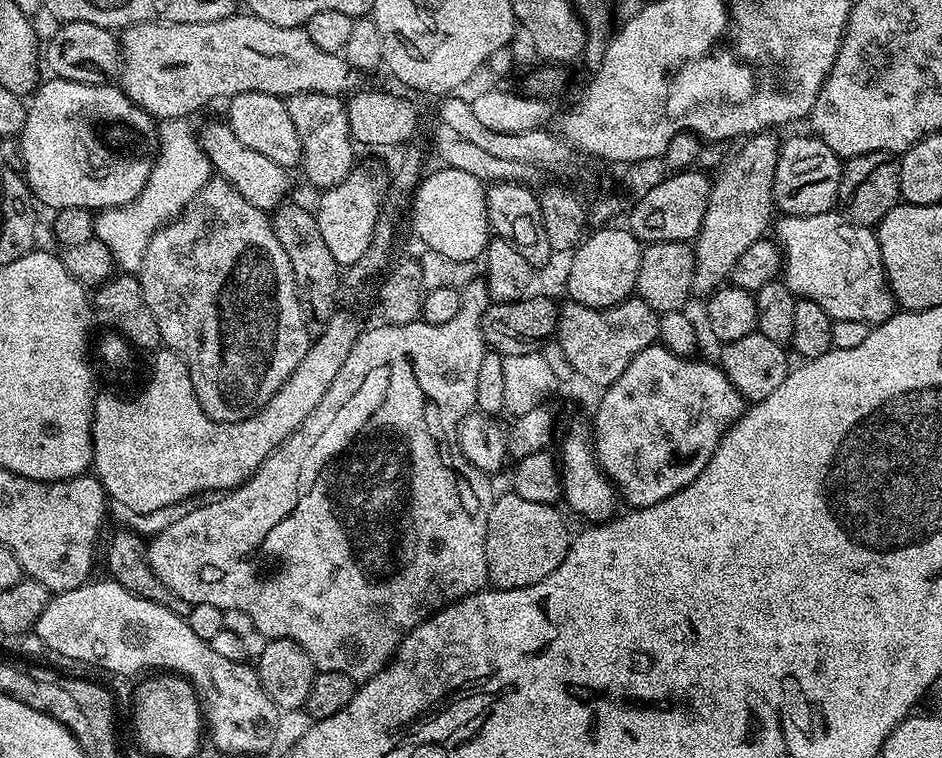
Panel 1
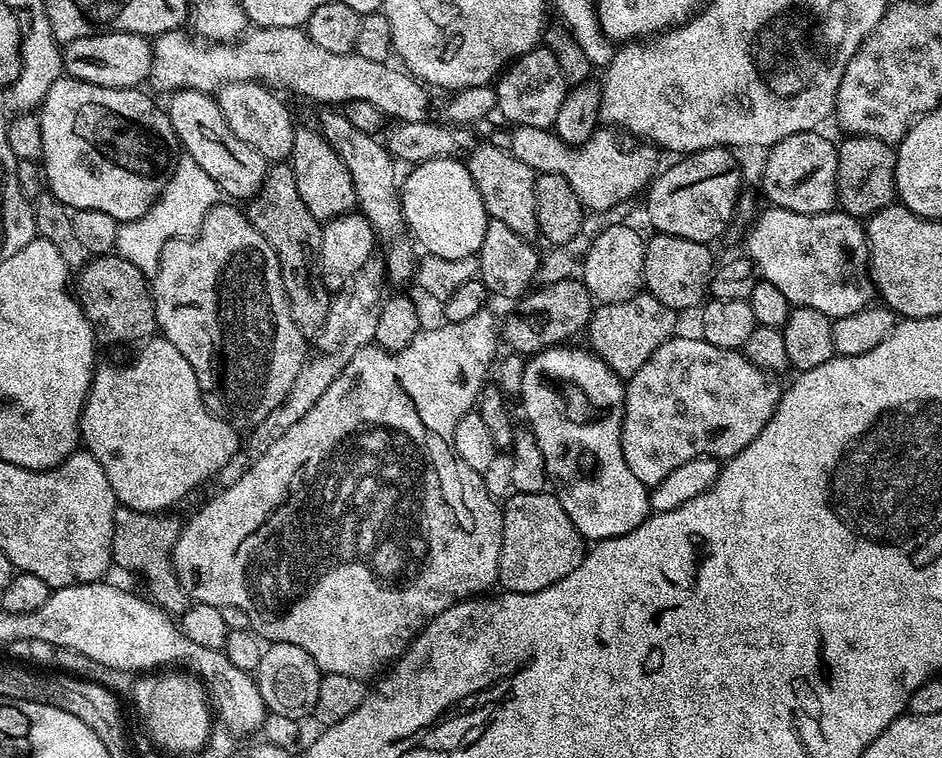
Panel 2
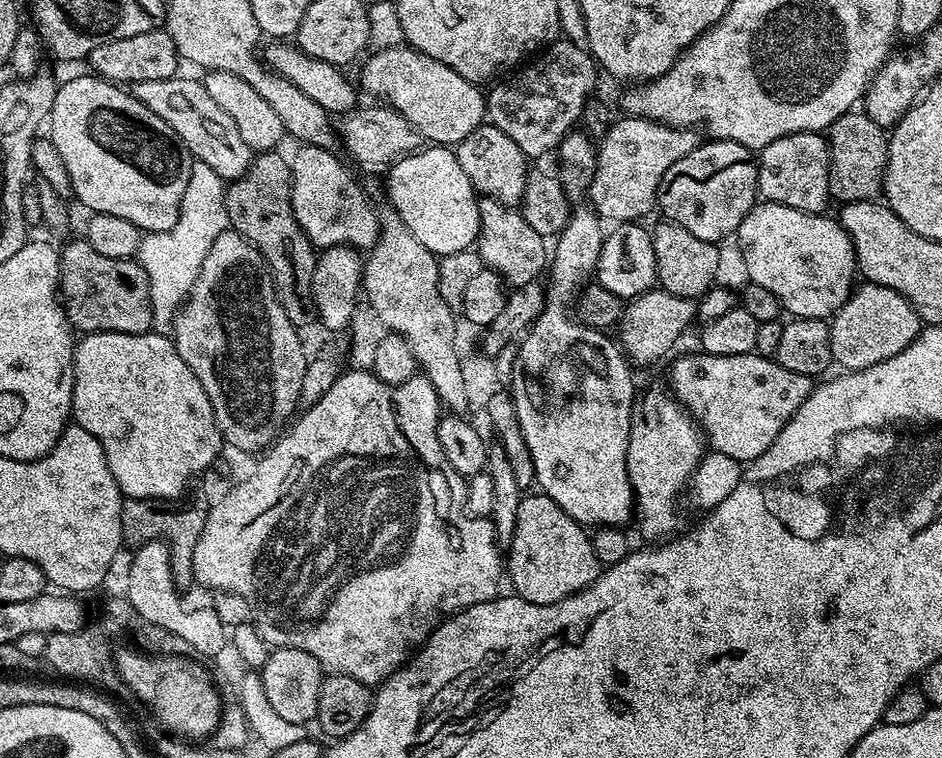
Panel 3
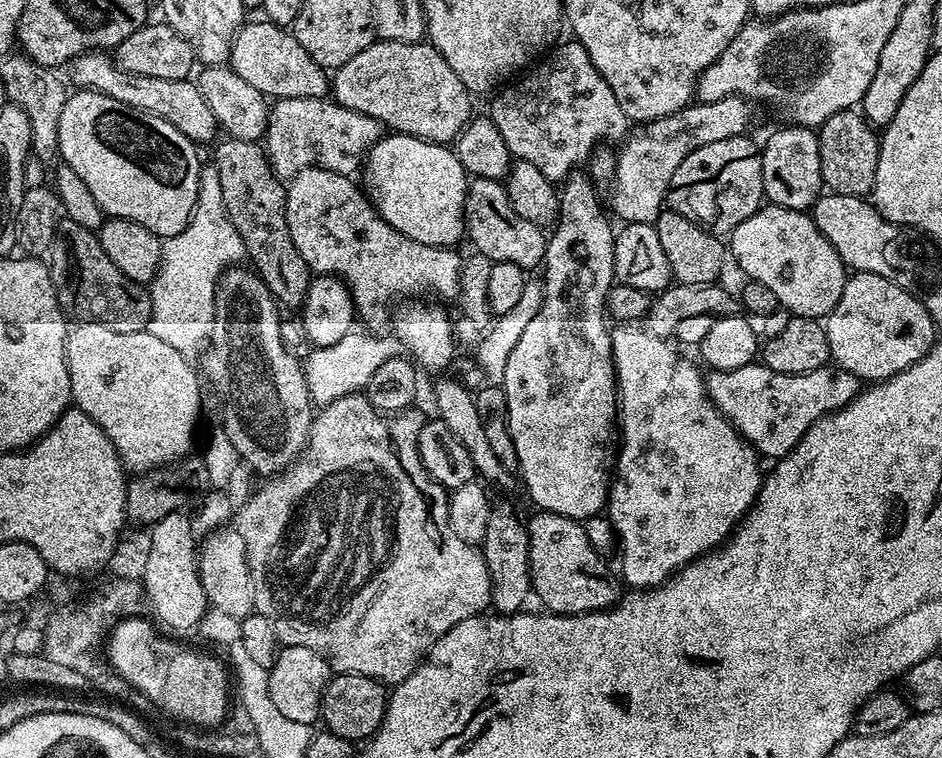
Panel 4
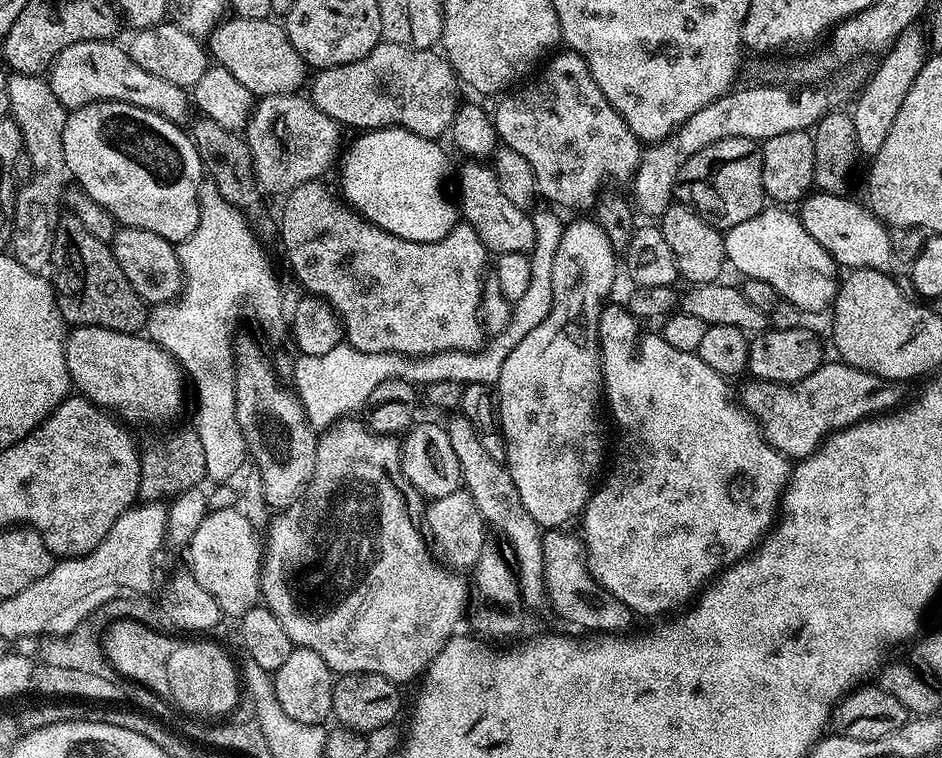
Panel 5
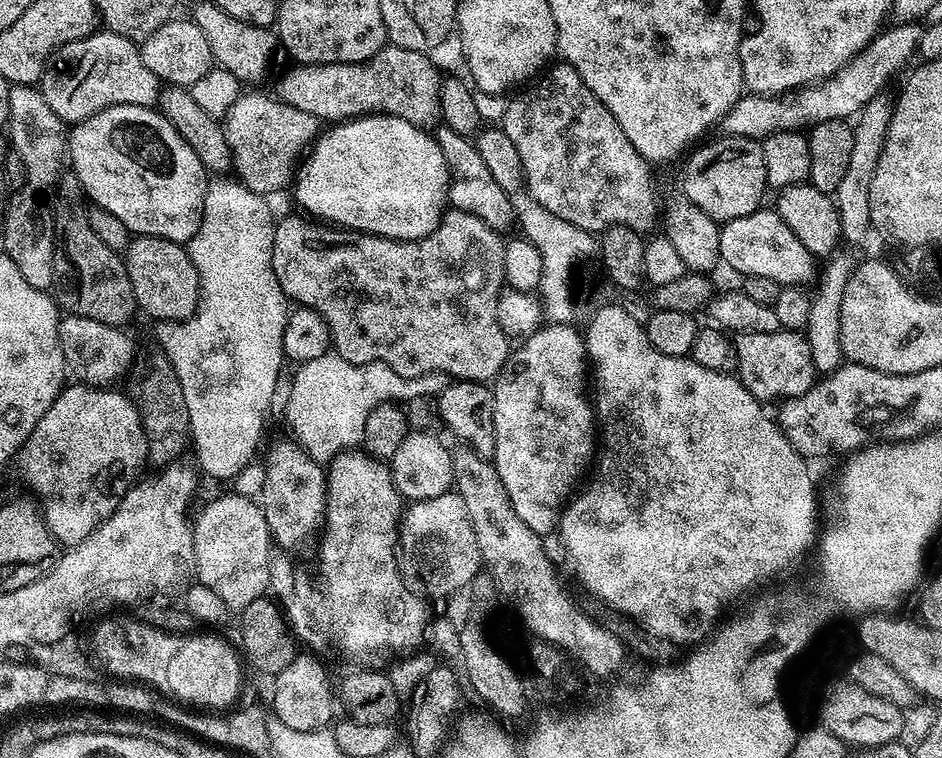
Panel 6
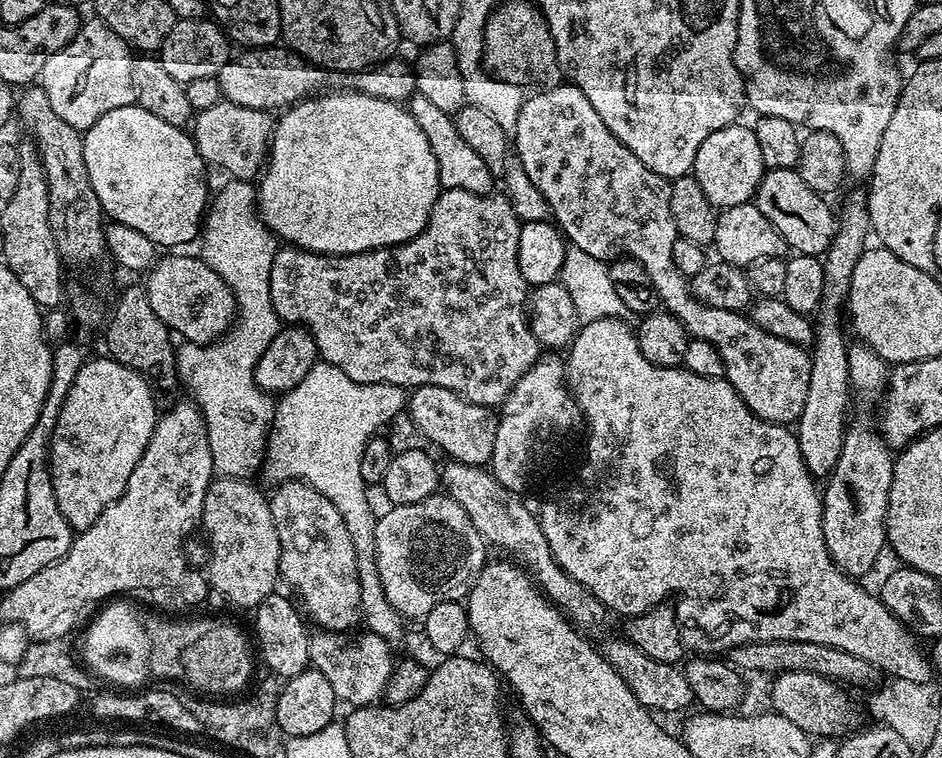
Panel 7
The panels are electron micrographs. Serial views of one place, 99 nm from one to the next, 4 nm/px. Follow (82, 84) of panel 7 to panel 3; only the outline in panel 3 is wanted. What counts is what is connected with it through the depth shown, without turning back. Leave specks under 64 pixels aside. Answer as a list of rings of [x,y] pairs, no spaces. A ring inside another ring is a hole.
[[[177,74],[171,76],[169,80],[159,80],[158,82],[138,82],[131,85],[130,91],[138,98],[138,102],[142,102],[150,110],[154,110],[154,114],[158,114],[158,118],[162,118],[162,122],[166,122],[170,126],[170,130],[174,130],[174,134],[178,134],[180,141],[188,147],[189,153],[195,159],[206,162],[206,166],[210,166],[210,170],[214,170],[214,174],[218,174],[225,182],[236,180],[251,166],[254,155],[252,148],[246,146],[246,142],[242,142],[242,134],[238,134],[238,126],[234,126],[230,114],[226,114],[226,110],[219,108],[218,102],[214,102],[214,98],[210,98],[210,94],[206,94],[204,83],[199,79],[183,80],[182,76]]]

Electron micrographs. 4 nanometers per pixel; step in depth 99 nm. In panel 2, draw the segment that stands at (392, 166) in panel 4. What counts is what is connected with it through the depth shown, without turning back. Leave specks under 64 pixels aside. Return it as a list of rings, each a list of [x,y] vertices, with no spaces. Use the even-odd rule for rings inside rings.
[[[447,156],[415,165],[402,183],[400,204],[404,207],[404,223],[409,233],[419,247],[420,244],[424,247],[423,251],[427,255],[438,258],[466,258],[479,253],[490,217],[478,194],[478,186],[474,186],[474,178],[463,159]]]

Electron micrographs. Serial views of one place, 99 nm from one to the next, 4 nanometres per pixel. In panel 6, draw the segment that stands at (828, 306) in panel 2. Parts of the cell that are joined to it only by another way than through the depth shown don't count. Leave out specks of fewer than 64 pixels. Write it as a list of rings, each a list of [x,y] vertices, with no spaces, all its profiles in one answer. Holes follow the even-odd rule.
[[[775,210],[751,212],[742,218],[727,221],[720,230],[720,259],[740,272],[741,277],[774,278],[774,282],[781,286],[808,282],[818,268],[810,250],[798,242],[790,226],[780,220]]]

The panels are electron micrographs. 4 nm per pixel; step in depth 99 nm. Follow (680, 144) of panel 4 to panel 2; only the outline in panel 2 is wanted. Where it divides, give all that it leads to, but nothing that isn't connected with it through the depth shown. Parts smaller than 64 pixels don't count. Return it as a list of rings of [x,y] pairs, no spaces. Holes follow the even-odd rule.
[[[517,124],[511,129],[506,147],[518,158],[518,162],[526,162],[537,174],[562,174],[570,186],[574,186],[574,194],[589,212],[616,209],[620,203],[626,203],[643,193],[657,175],[657,149],[647,142],[636,142],[633,148],[627,148],[619,140],[611,127],[601,126],[586,142],[575,146],[562,142],[555,131],[546,128],[534,128],[525,124]]]

